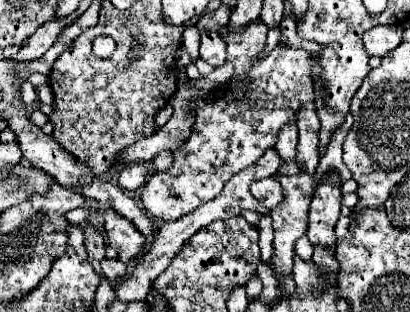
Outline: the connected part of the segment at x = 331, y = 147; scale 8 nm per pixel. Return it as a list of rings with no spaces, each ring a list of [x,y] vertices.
[[[348,113],[342,126],[334,132],[330,143],[327,145],[326,153],[321,157],[319,166],[317,167],[315,174],[317,183],[322,179],[323,174],[332,167],[337,168],[343,181],[352,178],[351,171],[346,167],[342,159],[342,146],[349,128],[353,125],[353,120],[354,118],[351,113]]]

